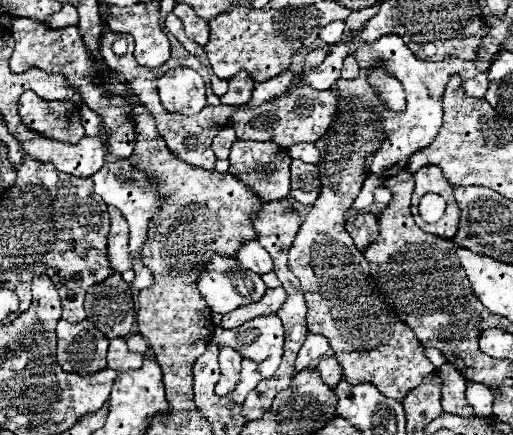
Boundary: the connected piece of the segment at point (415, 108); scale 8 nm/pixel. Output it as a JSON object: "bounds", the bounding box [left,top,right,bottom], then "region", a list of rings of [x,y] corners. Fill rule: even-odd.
{"bounds":[336,34,490,176],"region":[[[384,34],[382,38],[378,38],[372,44],[362,44],[356,50],[354,56],[360,64],[360,76],[356,80],[338,80],[336,90],[338,90],[342,108],[346,108],[346,106],[368,108],[378,116],[378,124],[384,132],[384,138],[380,142],[380,148],[376,150],[378,152],[376,160],[370,164],[370,170],[378,176],[398,174],[398,170],[406,168],[408,156],[414,150],[420,150],[420,148],[424,148],[432,142],[434,134],[438,132],[438,128],[442,124],[442,102],[440,102],[440,98],[442,98],[444,86],[446,86],[446,82],[452,74],[460,74],[464,80],[468,80],[468,78],[474,78],[480,72],[486,72],[488,66],[490,66],[488,62],[468,62],[468,60],[460,60],[456,56],[448,56],[440,62],[416,58],[398,34]],[[374,60],[384,60],[386,70],[390,70],[402,82],[402,86],[406,90],[406,110],[404,112],[386,110],[386,106],[382,106],[378,102],[378,98],[374,98],[374,92],[370,92],[368,82],[364,78],[364,72],[366,72],[366,68],[376,64]]]}

